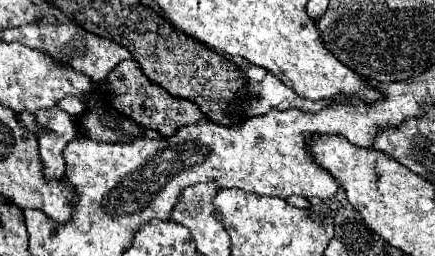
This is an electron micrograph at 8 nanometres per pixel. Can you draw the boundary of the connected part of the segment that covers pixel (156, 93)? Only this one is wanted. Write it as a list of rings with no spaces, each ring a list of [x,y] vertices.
[[[135,60],[119,62],[111,70],[111,74],[97,84],[97,92],[117,112],[121,112],[123,116],[131,116],[135,122],[147,128],[155,128],[155,132],[159,132],[165,138],[173,136],[175,130],[181,126],[197,124],[199,120],[203,120],[203,112],[199,112],[197,104],[191,104],[191,100],[179,100],[171,96],[165,88],[159,88],[159,84],[151,84],[151,80],[147,80],[147,76],[139,70]]]

